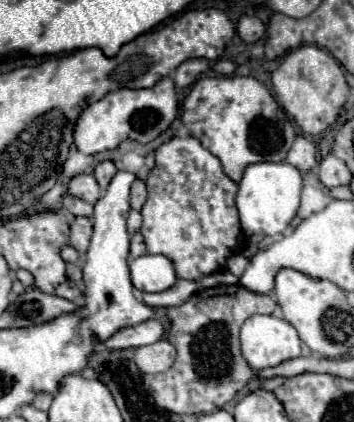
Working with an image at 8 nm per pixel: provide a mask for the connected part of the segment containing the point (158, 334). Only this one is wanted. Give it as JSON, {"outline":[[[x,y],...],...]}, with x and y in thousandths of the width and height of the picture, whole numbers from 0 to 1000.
{"outline":[[[444,756],[404,761],[376,775],[353,775],[336,789],[325,789],[314,803],[297,808],[308,827],[370,827],[370,822],[404,822],[449,808],[466,789],[466,775]]]}

